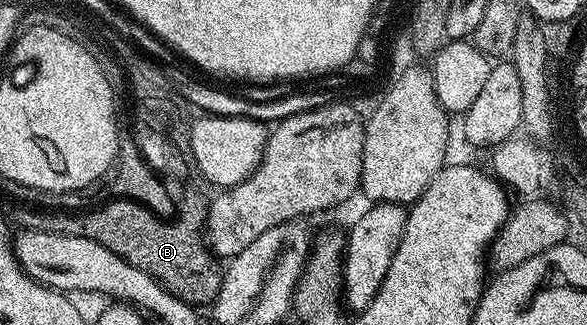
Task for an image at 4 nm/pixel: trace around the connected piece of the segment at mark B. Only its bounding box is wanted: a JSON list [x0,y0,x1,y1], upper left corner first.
[22,196,223,306]

